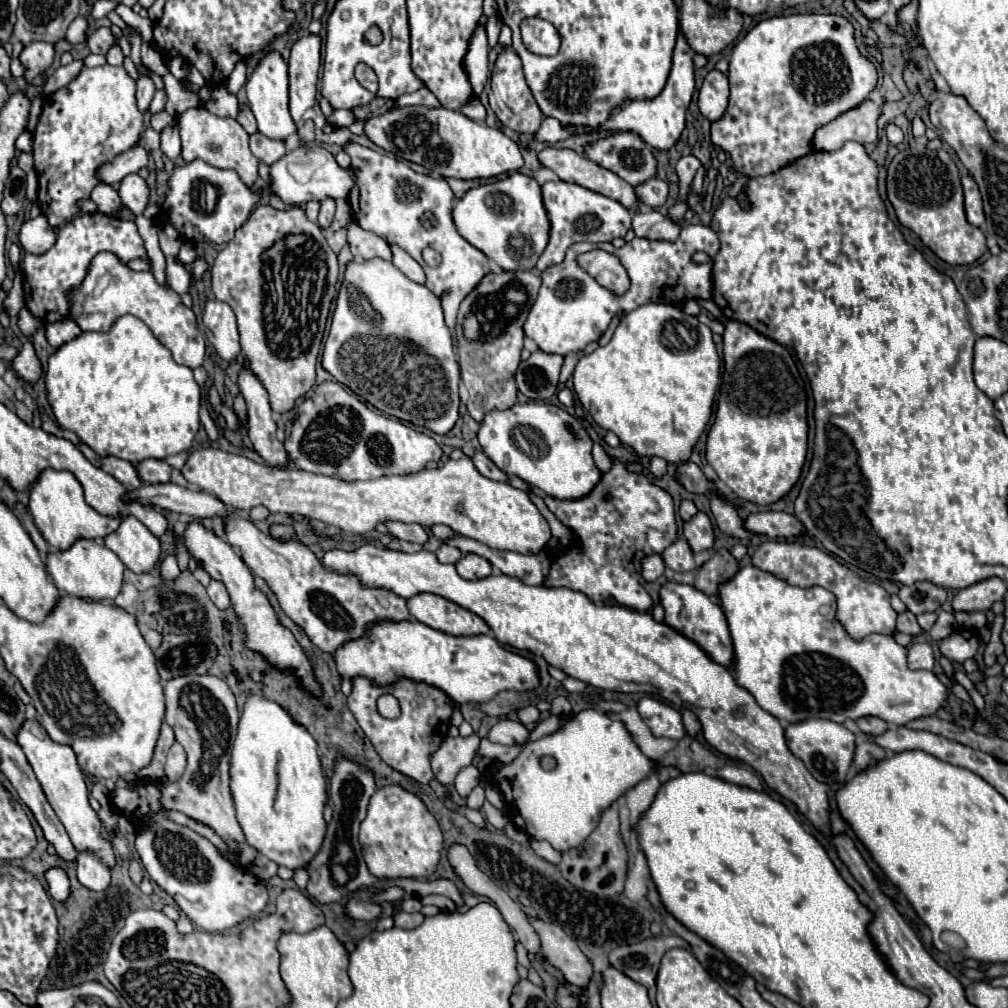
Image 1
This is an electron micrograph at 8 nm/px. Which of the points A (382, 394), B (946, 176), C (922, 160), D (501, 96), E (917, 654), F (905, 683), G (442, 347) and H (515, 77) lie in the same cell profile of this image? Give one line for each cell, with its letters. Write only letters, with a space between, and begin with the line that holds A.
A G
B C
D H
E
F

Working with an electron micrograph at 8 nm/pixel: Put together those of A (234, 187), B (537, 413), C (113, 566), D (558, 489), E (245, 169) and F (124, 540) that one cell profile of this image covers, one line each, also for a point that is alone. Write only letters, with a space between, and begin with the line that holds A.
A
B D
C
E
F

